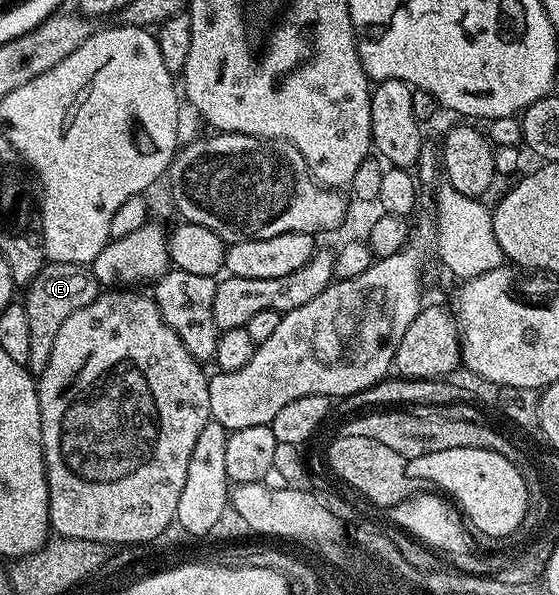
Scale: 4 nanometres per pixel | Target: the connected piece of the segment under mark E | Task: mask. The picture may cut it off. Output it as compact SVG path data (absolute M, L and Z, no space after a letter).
M46 262L38 275L24 288L23 302L27 309L29 322L31 357L28 361L30 372L40 373L51 357L51 348L55 346L55 336L63 321L75 313L75 309L83 309L83 305L91 305L99 294L99 284L92 270L84 263Z

